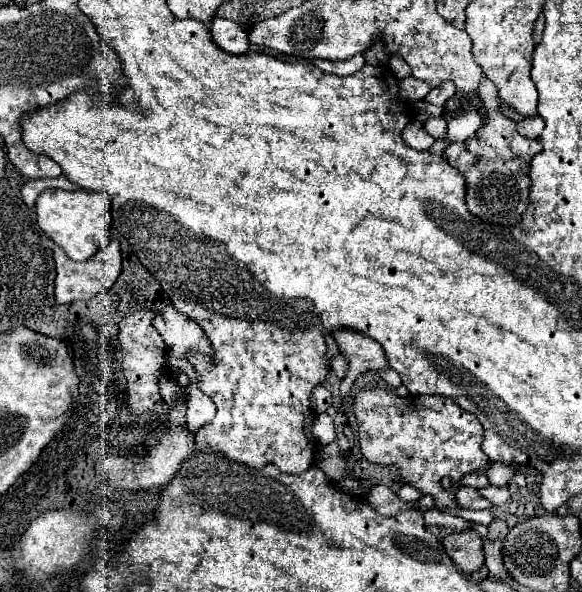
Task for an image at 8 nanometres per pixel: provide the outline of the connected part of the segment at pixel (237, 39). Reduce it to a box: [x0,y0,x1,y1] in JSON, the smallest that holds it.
[212,17,250,55]

